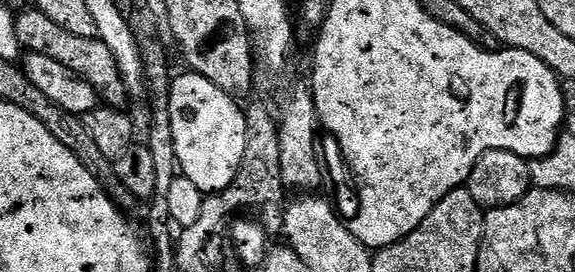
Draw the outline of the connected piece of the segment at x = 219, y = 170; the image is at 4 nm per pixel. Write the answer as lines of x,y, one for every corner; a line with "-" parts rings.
184,73
169,85
171,137
175,141
175,157
180,174
187,177
202,193
227,189
239,173
243,149
247,149
246,112
233,96
223,93
219,85
211,85
207,77

